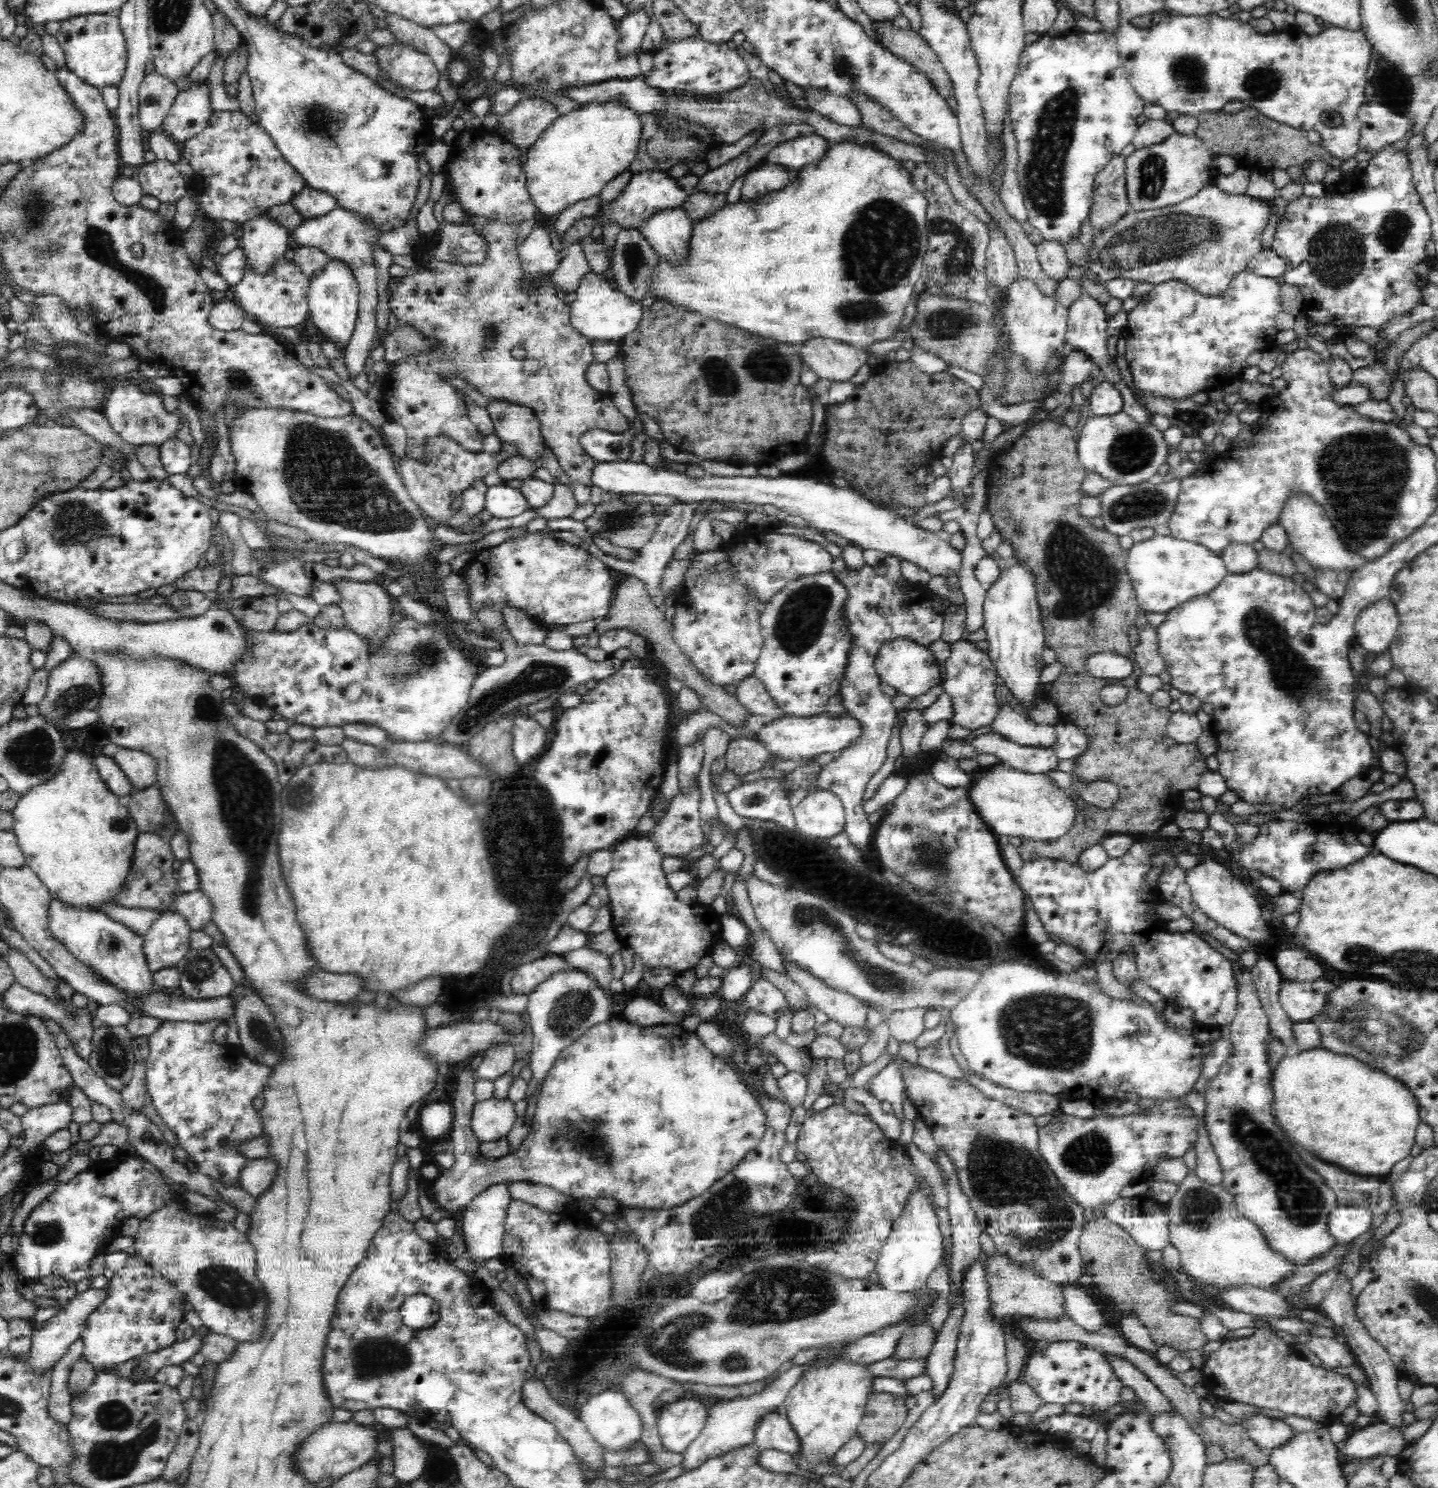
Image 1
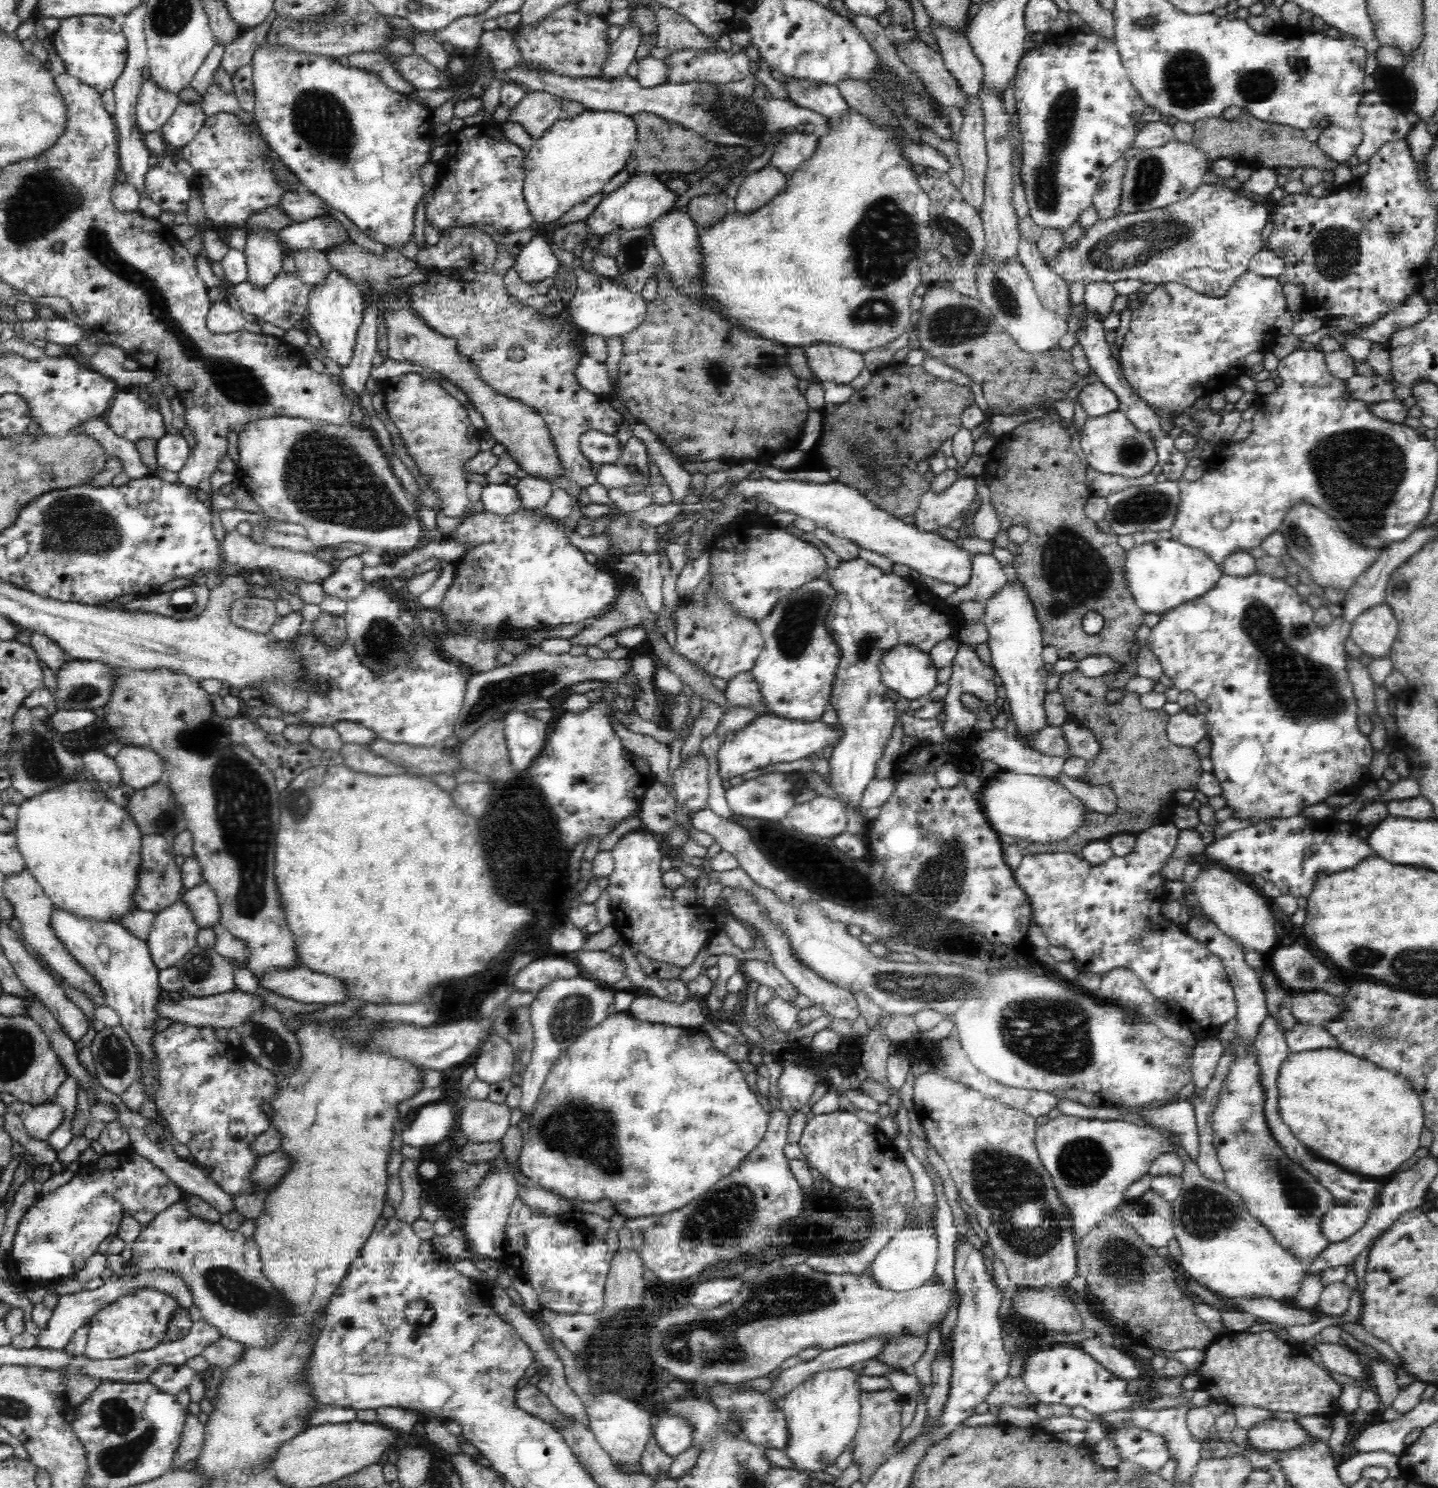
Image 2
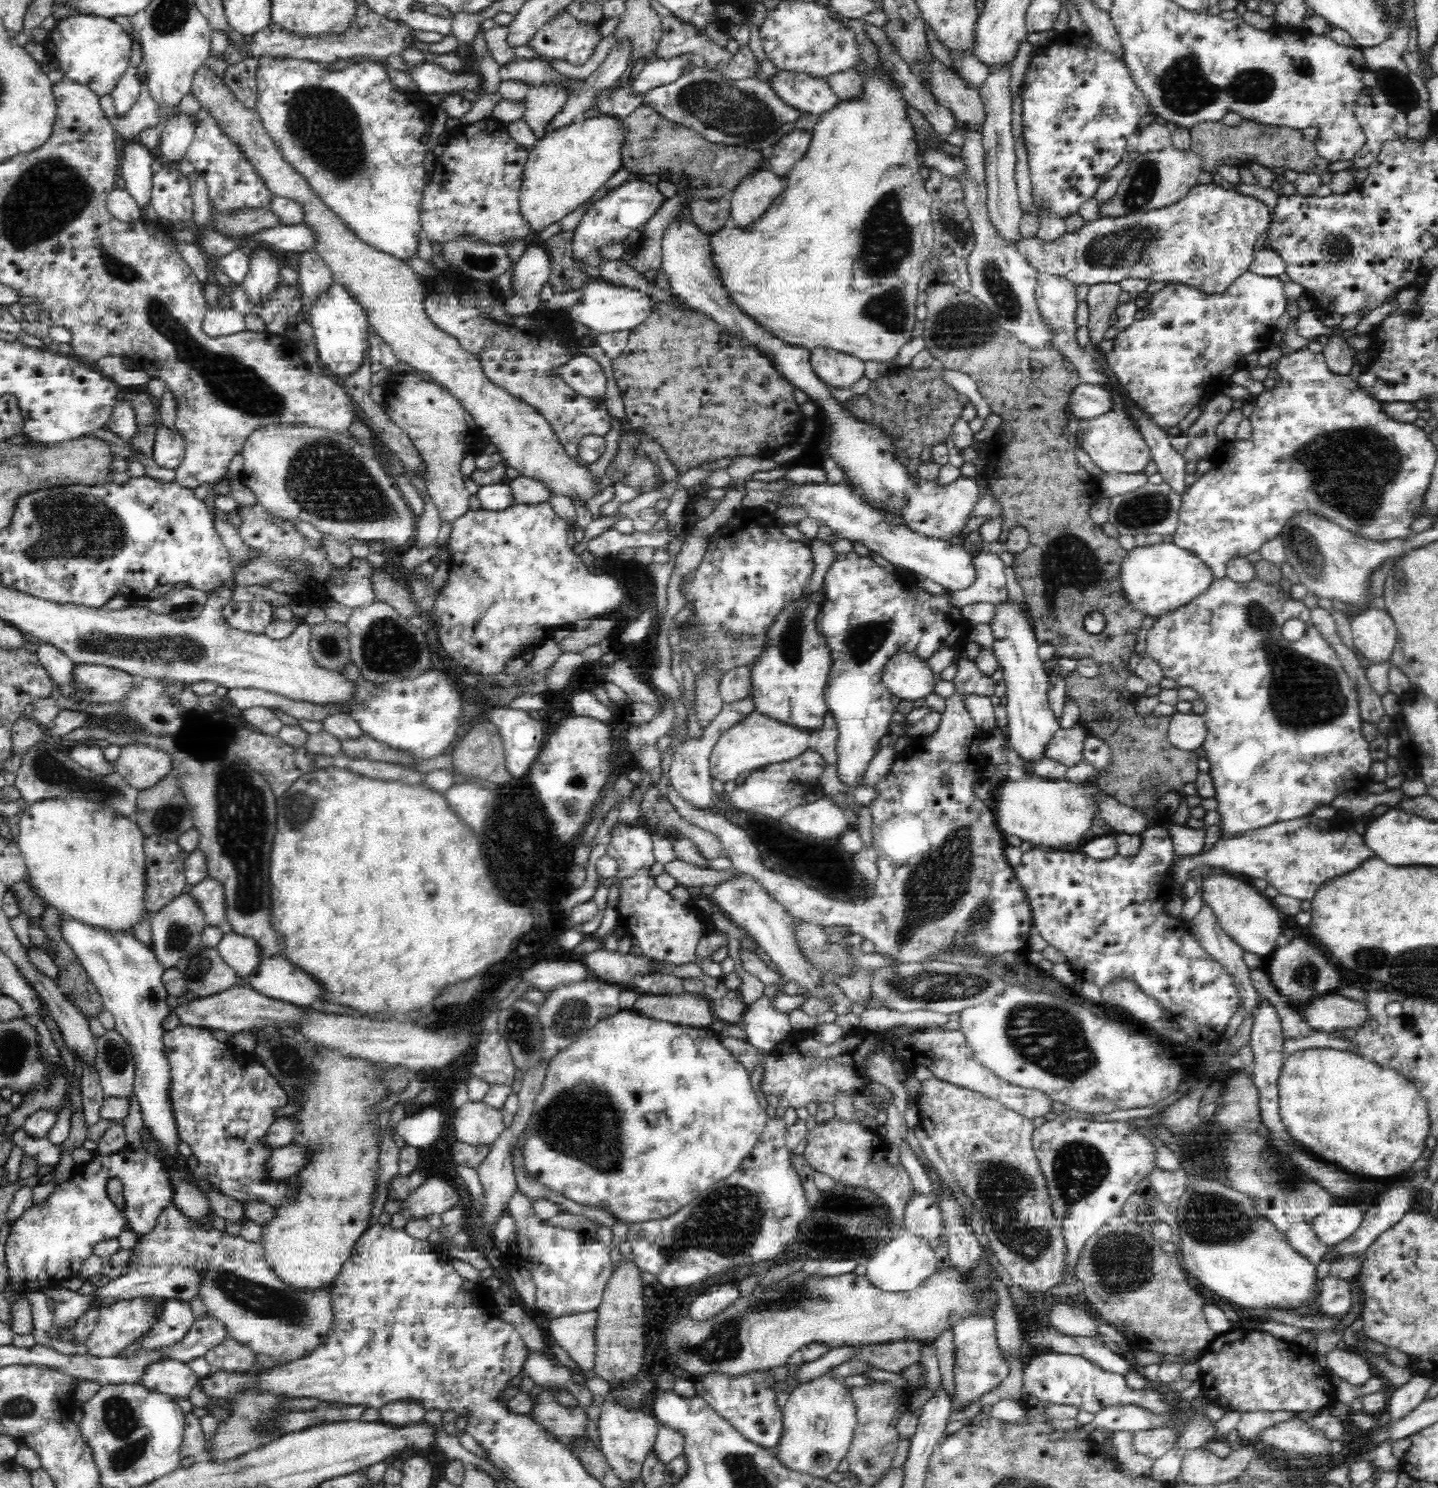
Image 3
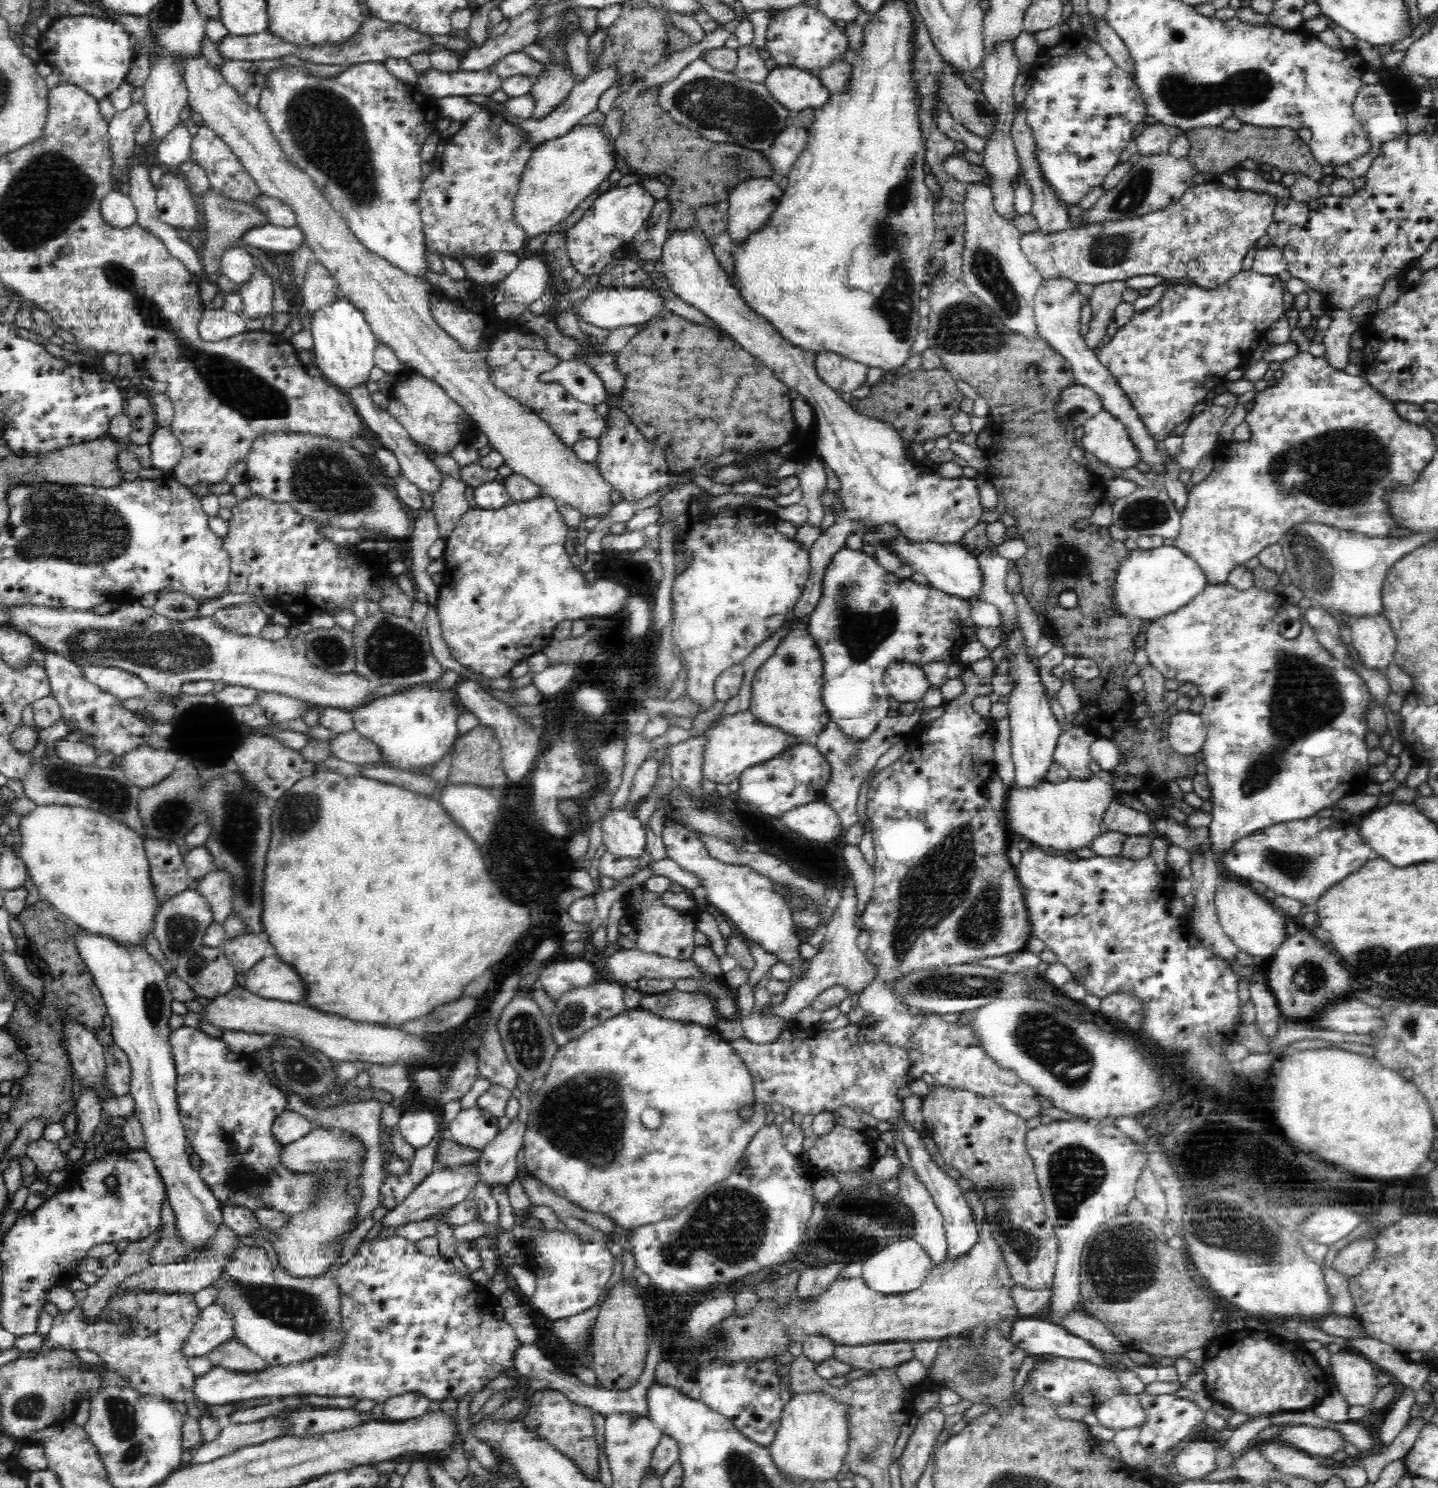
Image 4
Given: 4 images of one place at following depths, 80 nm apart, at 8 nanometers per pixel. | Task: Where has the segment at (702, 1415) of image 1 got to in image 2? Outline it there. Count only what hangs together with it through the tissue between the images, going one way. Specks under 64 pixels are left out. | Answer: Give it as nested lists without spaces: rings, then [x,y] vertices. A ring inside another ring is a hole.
[[[666,1415],[654,1422],[654,1426],[656,1443],[664,1454],[675,1457],[690,1447],[693,1428],[689,1426],[689,1422]]]

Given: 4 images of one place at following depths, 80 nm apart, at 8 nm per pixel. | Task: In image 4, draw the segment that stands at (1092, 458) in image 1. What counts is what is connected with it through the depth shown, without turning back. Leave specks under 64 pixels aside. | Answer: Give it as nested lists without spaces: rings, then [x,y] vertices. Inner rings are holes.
[[[1102,409],[1082,427],[1080,444],[1100,460],[1100,463],[1113,470],[1132,468],[1141,462],[1141,454],[1135,451],[1127,428],[1121,420]]]

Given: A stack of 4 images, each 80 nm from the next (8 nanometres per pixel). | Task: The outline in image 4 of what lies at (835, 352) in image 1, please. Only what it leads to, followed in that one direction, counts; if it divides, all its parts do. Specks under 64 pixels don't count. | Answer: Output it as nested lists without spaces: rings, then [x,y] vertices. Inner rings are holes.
[[[820,351],[815,356],[818,376],[838,393],[853,392],[867,382],[868,367],[834,351]]]

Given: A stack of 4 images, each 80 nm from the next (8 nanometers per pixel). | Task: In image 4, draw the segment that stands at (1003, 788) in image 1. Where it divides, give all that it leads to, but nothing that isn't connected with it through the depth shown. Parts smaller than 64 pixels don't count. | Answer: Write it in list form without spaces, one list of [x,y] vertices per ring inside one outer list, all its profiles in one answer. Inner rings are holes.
[[[1106,771],[1095,773],[1091,779],[1086,780],[1070,778],[1059,783],[1044,781],[1029,789],[1028,787],[1012,788],[1010,790],[1010,830],[1024,836],[1024,839],[1030,840],[1033,846],[1039,847],[1045,852],[1064,854],[1086,847],[1090,848],[1091,842],[1094,842],[1094,839],[1103,833],[1101,822],[1113,800],[1114,789],[1111,788],[1111,778]]]

